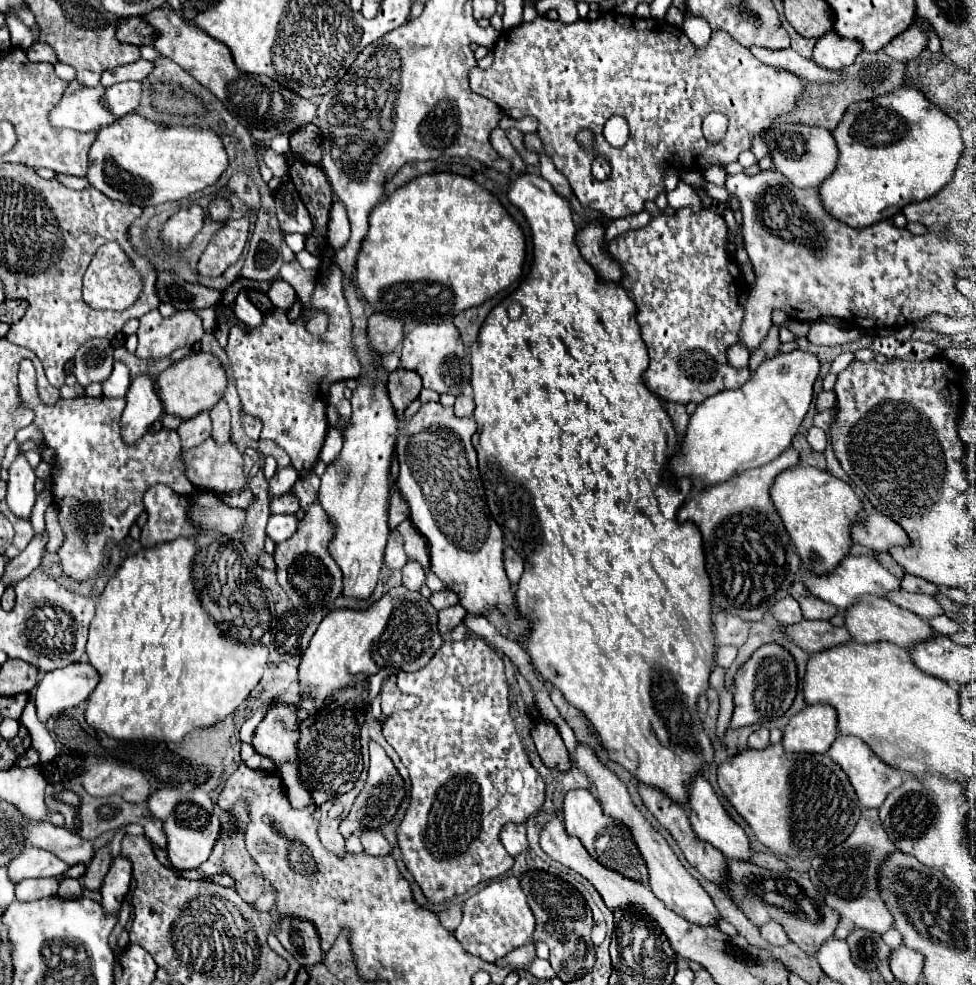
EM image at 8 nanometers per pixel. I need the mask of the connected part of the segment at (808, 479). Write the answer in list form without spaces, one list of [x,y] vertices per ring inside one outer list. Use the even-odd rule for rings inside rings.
[[[795,465],[775,479],[771,501],[807,571],[827,573],[841,563],[851,545],[849,529],[863,509],[861,499],[845,481],[811,465]]]

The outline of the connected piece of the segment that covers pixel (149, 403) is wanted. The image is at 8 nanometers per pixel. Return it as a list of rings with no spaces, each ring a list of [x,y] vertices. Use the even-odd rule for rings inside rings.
[[[149,375],[135,377],[125,401],[127,405],[121,417],[121,437],[127,445],[135,445],[149,433],[149,427],[163,413],[163,405],[155,395],[155,379]]]

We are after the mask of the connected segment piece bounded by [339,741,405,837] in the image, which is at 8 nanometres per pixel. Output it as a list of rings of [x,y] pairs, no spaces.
[[[375,741],[369,743],[369,755],[371,755],[371,763],[369,763],[369,777],[367,777],[367,785],[363,787],[361,795],[357,797],[349,817],[339,825],[339,833],[343,837],[349,837],[353,835],[355,831],[363,829],[363,827],[373,827],[373,829],[379,829],[383,821],[389,821],[399,803],[403,801],[403,795],[405,795],[405,785],[403,785],[403,779],[399,777],[395,765],[391,763],[391,759],[387,757],[387,753],[383,751],[381,745],[377,745]]]

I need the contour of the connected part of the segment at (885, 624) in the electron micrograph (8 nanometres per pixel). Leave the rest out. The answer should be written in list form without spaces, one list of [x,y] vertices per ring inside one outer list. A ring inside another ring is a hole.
[[[863,595],[859,599],[859,603],[843,609],[845,615],[845,629],[849,631],[849,635],[857,641],[857,643],[875,643],[875,641],[889,641],[901,647],[909,647],[917,641],[923,641],[927,637],[933,635],[933,629],[927,621],[923,621],[921,617],[917,617],[915,613],[901,609],[893,603],[889,603],[883,597],[875,597],[875,595]]]

